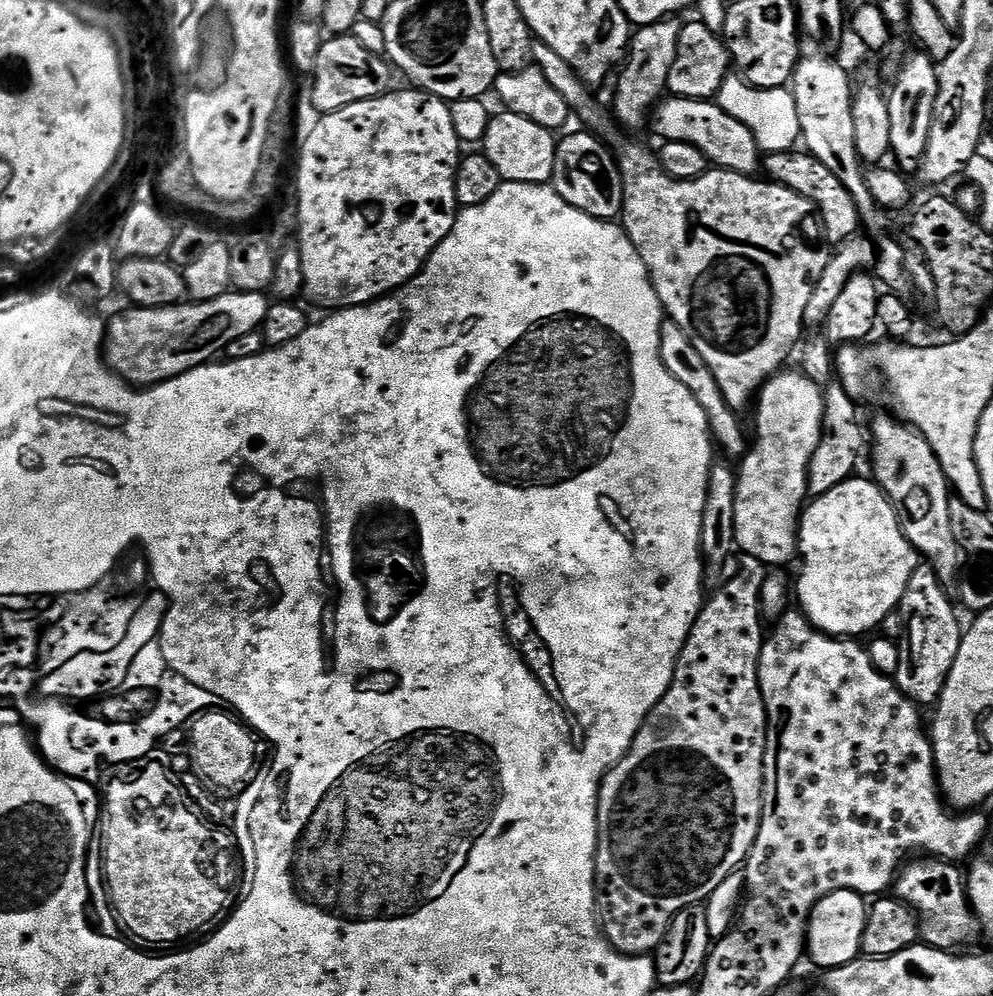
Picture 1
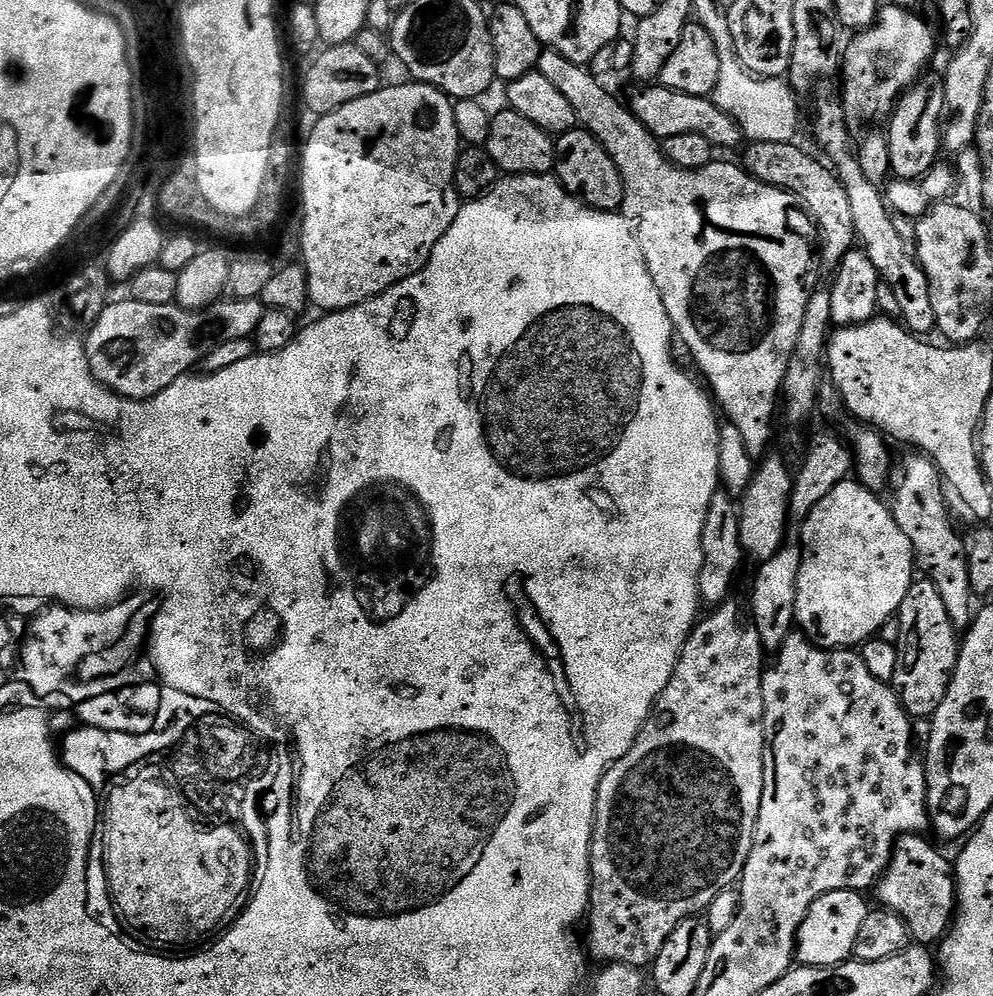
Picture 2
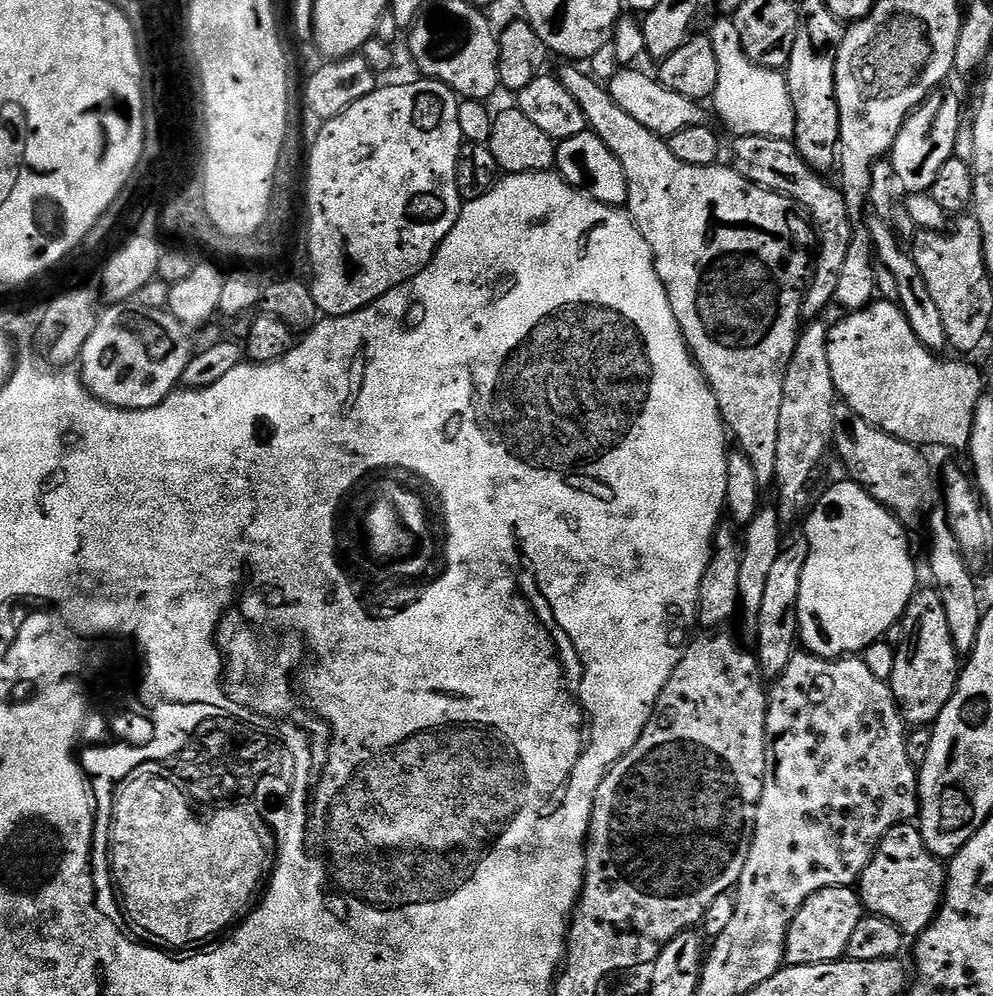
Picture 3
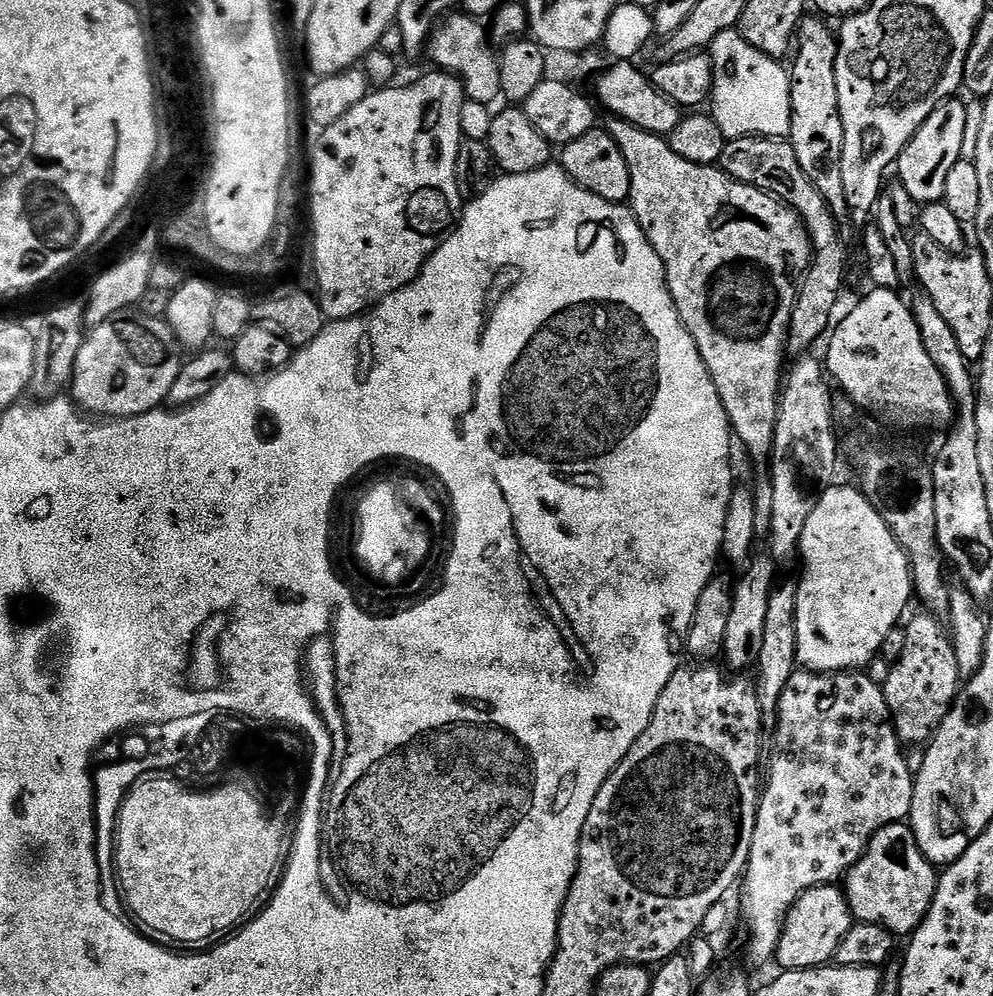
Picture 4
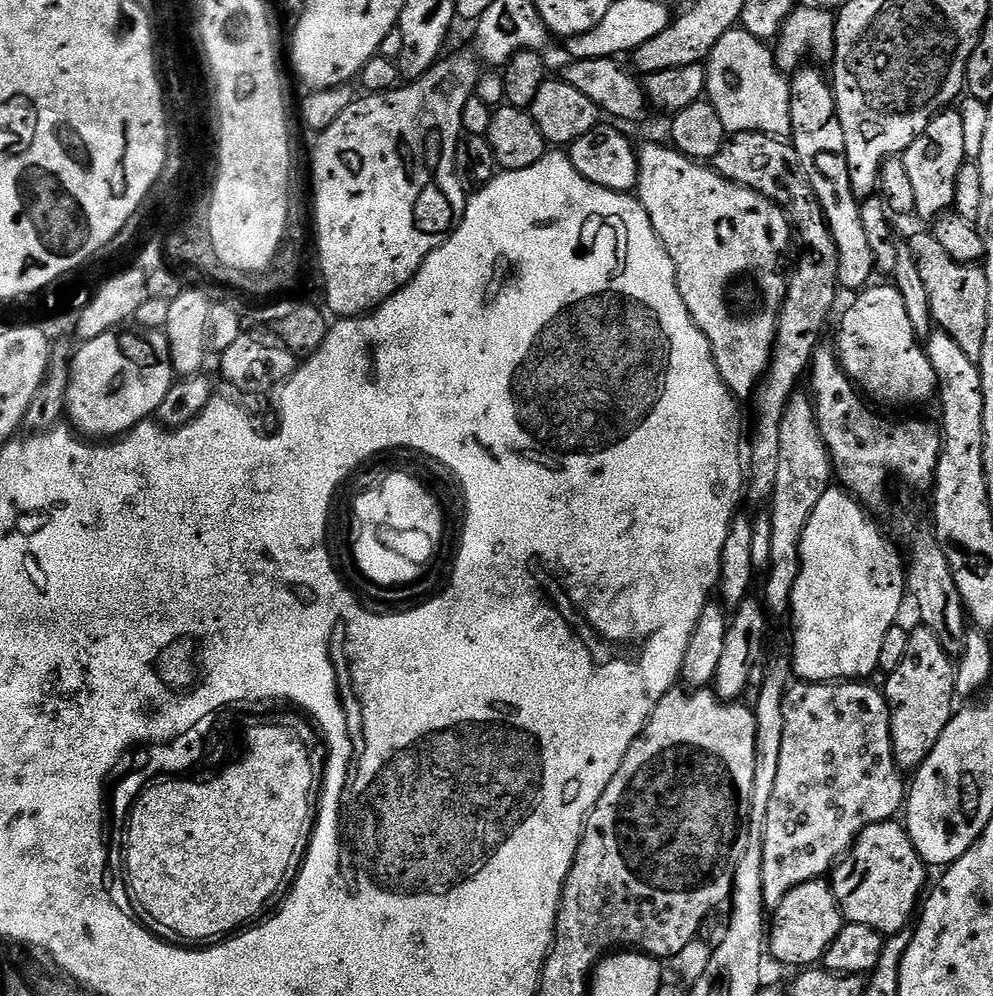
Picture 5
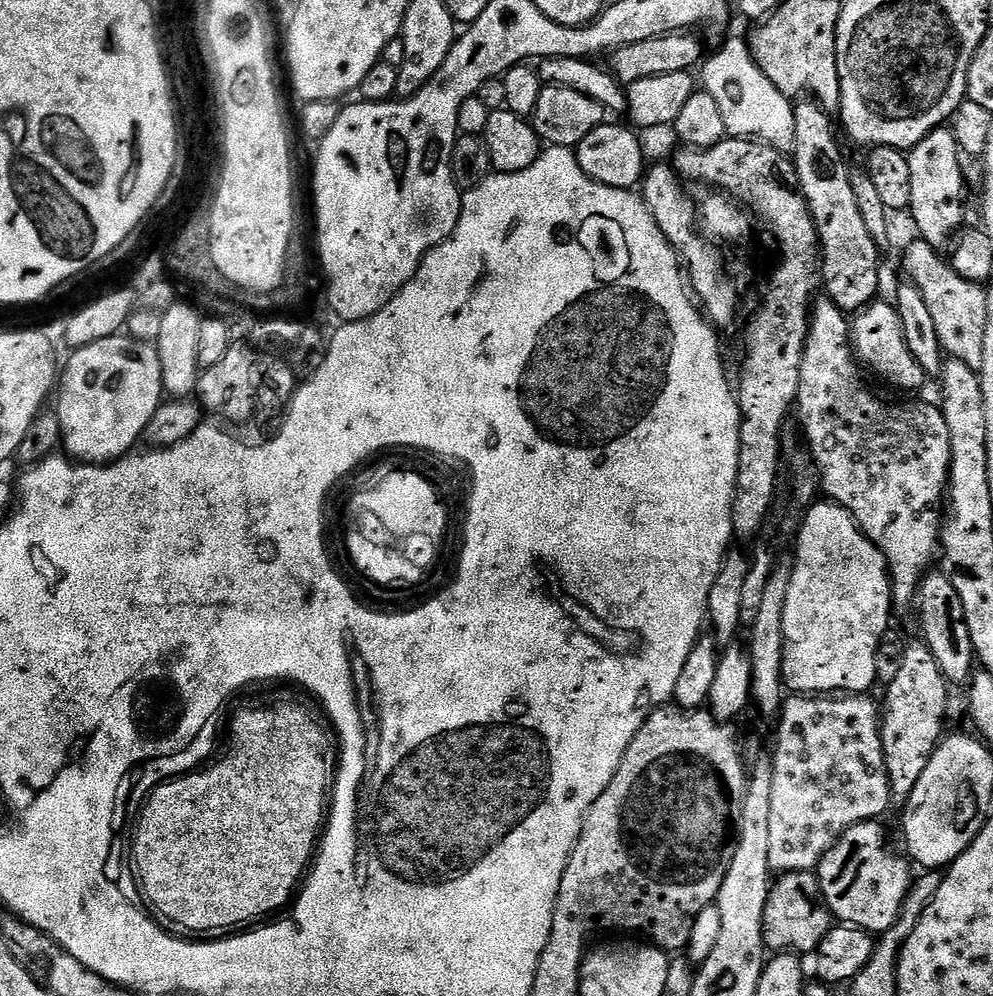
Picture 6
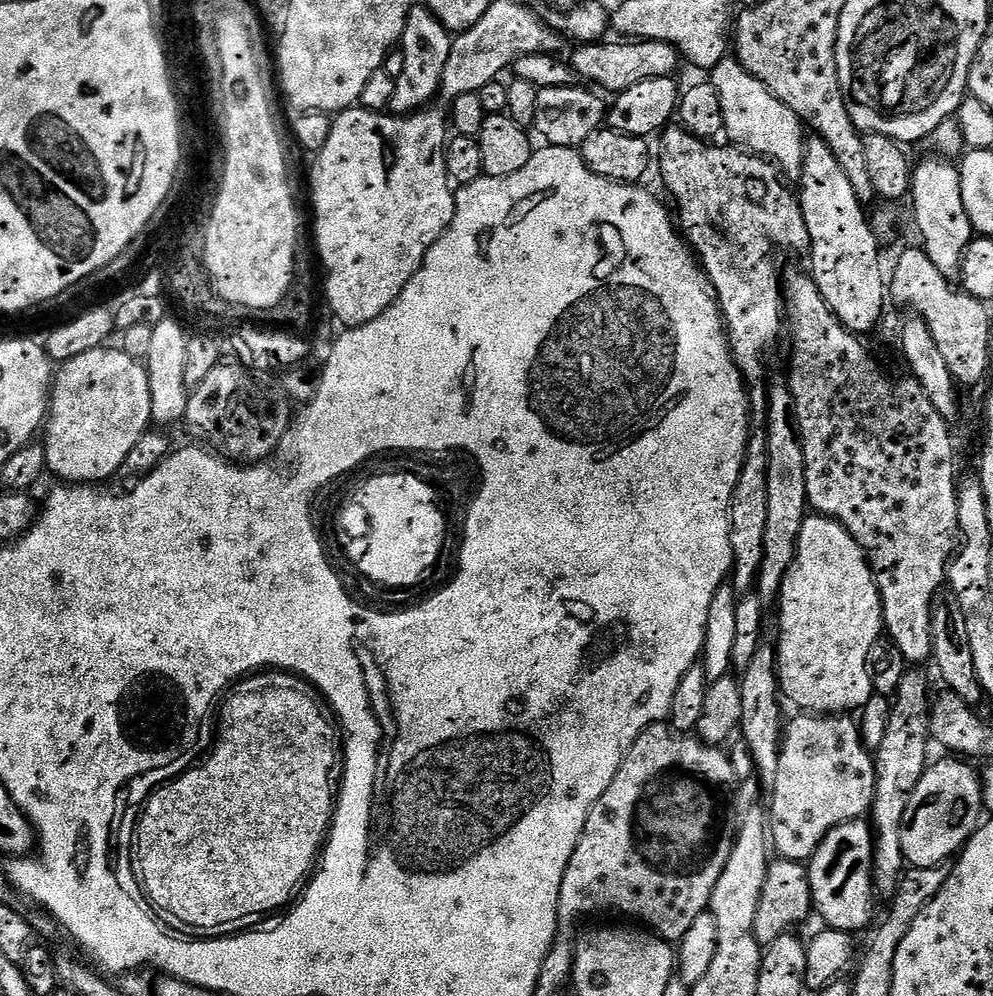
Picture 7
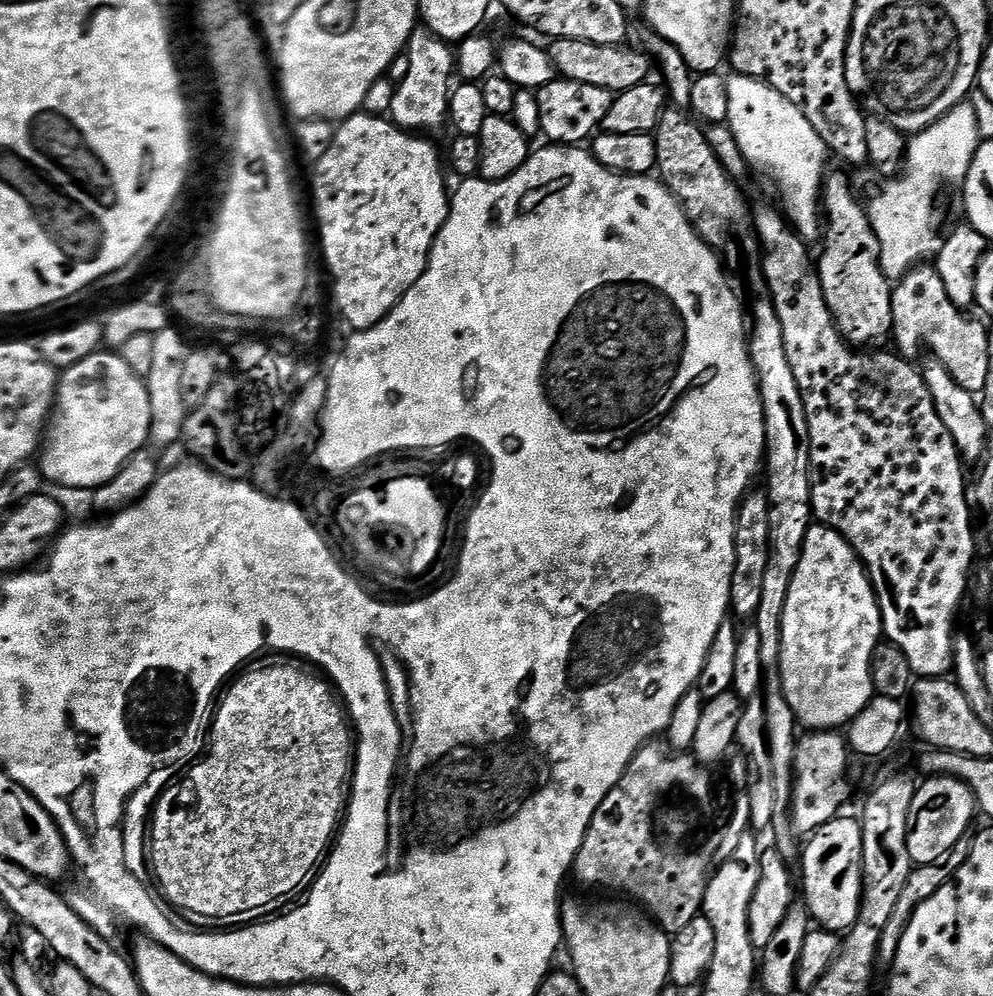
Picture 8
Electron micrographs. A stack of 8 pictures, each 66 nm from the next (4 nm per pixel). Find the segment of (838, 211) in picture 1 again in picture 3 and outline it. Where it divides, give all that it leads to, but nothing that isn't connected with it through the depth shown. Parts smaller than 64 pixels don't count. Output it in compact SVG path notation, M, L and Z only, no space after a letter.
M736 136L732 144L732 160L735 170L750 182L771 192L788 196L795 202L797 209L806 213L814 229L814 240L820 244L820 253L814 256L814 267L804 293L802 316L811 322L835 301L838 278L846 261L851 242L851 222L848 220L846 202L841 189L835 183L827 184L825 177L815 172L802 158L792 140L770 138L769 136Z

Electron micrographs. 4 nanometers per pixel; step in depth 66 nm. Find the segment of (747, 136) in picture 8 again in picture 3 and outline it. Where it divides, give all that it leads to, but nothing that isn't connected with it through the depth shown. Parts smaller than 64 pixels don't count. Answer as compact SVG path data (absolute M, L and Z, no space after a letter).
M720 18L710 31L710 39L714 46L714 58L718 58L718 86L710 98L710 104L716 107L720 120L736 136L769 136L792 140L796 135L796 115L790 102L788 82L783 71L775 68L763 68L750 58L746 58L746 50L742 50L742 42L738 38L735 23L728 18Z

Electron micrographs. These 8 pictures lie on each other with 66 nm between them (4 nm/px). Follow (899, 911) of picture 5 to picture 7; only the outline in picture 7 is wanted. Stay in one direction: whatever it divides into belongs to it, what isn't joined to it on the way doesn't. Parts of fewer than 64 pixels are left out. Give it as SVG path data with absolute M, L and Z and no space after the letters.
M867 819L847 820L845 824L832 828L830 834L826 834L826 838L822 838L818 850L812 855L811 860L807 861L812 906L815 915L820 915L827 927L859 934L864 927L867 929L873 923L873 843L874 833Z

